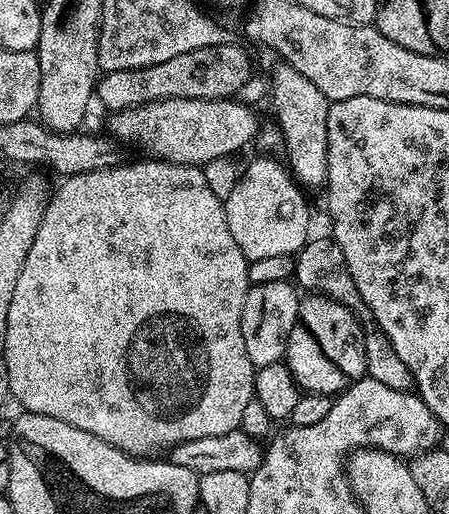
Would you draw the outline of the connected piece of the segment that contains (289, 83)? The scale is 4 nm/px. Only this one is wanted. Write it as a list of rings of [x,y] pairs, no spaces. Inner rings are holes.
[[[283,63],[270,73],[270,104],[276,108],[275,124],[283,137],[283,152],[288,152],[286,163],[301,186],[316,189],[328,180],[328,144],[326,143],[326,119],[329,100],[306,75],[294,71]]]

